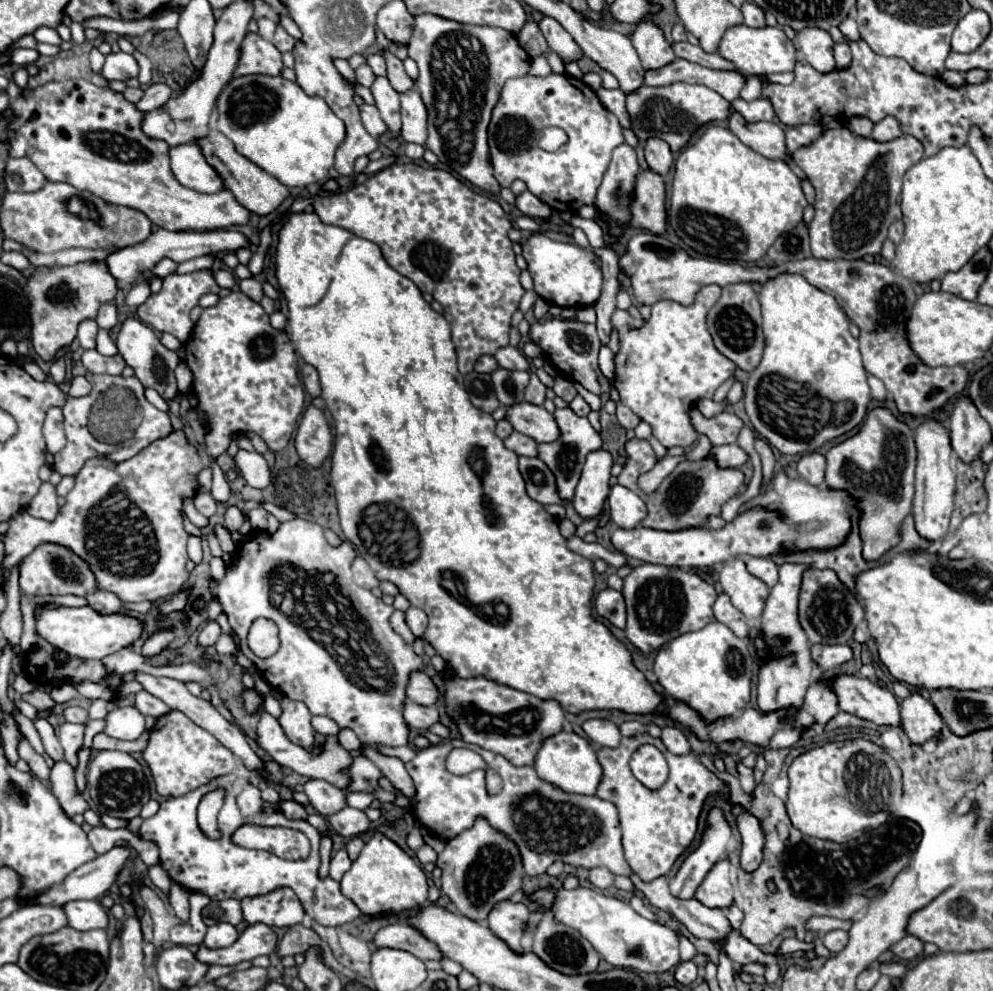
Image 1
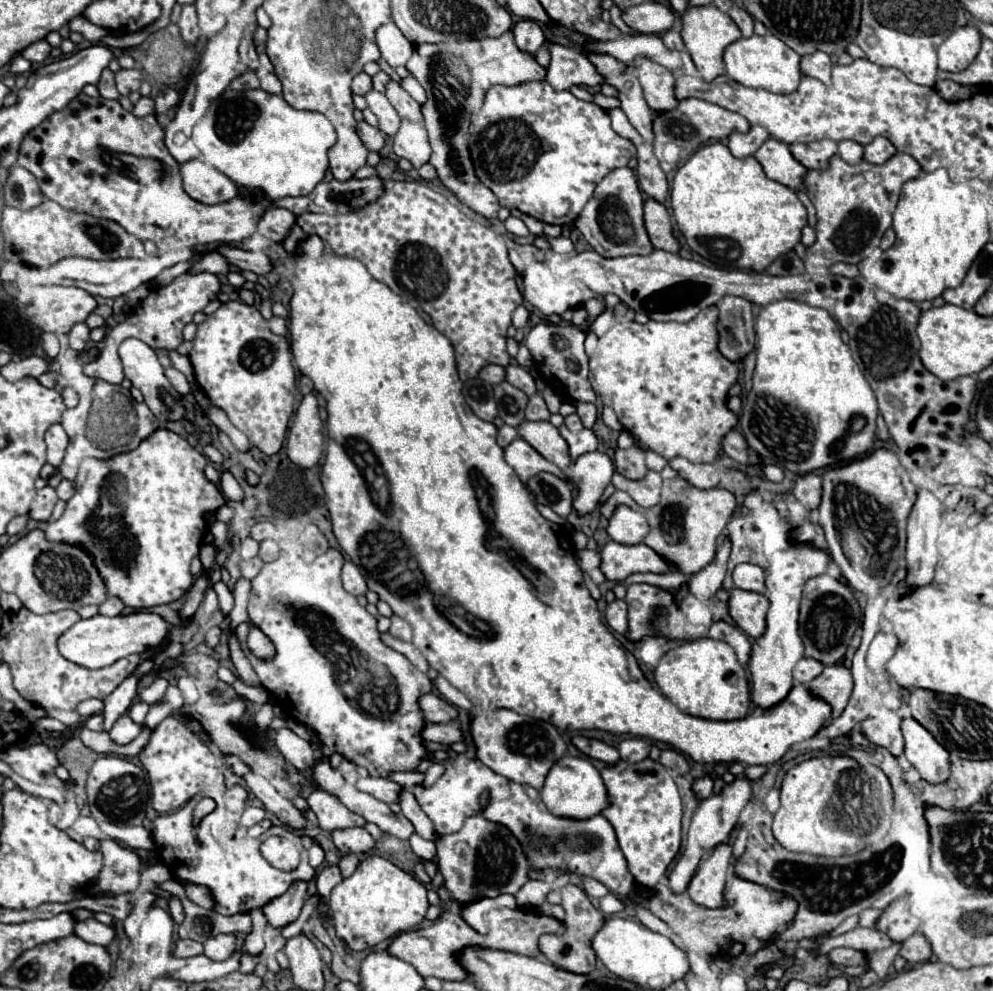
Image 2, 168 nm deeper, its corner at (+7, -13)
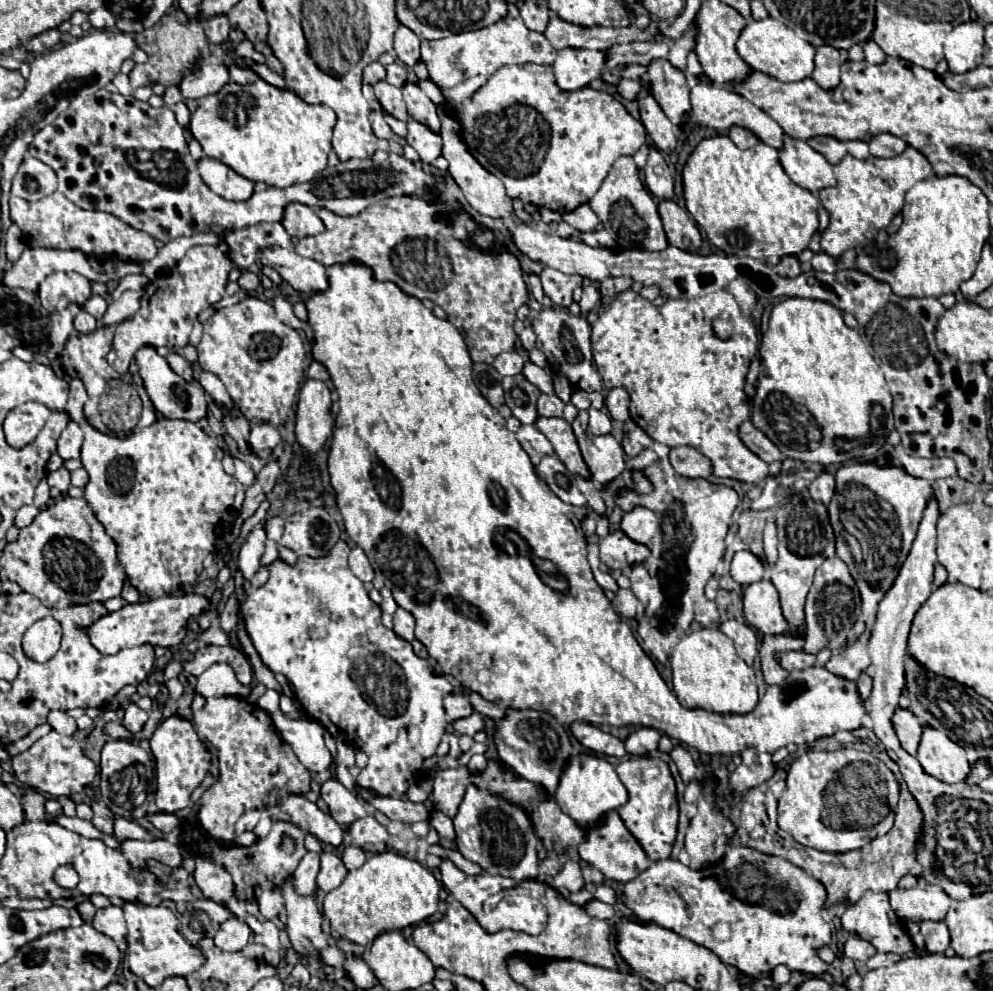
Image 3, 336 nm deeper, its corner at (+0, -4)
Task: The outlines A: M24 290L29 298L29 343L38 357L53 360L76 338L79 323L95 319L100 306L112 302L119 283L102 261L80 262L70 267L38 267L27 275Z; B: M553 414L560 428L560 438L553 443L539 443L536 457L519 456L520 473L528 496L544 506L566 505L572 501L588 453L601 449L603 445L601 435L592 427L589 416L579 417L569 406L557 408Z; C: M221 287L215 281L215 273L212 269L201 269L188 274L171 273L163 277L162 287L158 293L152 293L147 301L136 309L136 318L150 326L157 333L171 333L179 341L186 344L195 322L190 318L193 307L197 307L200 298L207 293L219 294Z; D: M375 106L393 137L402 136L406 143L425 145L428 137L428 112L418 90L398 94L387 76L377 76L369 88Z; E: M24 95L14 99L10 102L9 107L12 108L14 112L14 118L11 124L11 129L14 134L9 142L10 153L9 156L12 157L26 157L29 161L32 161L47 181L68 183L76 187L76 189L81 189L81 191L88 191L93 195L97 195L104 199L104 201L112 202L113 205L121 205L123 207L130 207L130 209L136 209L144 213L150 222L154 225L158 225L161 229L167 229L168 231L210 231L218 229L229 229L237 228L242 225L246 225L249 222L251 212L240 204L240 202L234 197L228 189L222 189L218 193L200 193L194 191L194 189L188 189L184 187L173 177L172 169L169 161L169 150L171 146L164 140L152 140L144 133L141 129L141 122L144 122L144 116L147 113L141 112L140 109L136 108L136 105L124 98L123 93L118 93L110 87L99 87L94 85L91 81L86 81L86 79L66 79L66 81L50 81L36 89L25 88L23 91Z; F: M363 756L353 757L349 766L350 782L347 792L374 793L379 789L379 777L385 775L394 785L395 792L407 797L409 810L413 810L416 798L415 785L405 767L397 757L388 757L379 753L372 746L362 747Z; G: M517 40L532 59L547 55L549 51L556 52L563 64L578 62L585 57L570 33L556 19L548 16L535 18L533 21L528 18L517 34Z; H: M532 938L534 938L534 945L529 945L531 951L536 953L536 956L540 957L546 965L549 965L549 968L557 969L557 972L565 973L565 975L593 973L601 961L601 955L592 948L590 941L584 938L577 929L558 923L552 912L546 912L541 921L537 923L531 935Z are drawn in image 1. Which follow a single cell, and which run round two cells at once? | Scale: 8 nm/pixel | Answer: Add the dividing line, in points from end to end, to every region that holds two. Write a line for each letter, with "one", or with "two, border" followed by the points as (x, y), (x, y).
A: one
B: two, border (536, 456), (551, 470), (556, 481), (556, 491), (567, 501)
C: one
D: two, border (399, 94), (400, 114), (399, 134)
E: one
F: two, border (363, 756), (365, 755), (382, 774)
G: two, border (538, 19), (537, 25), (550, 50)
H: one

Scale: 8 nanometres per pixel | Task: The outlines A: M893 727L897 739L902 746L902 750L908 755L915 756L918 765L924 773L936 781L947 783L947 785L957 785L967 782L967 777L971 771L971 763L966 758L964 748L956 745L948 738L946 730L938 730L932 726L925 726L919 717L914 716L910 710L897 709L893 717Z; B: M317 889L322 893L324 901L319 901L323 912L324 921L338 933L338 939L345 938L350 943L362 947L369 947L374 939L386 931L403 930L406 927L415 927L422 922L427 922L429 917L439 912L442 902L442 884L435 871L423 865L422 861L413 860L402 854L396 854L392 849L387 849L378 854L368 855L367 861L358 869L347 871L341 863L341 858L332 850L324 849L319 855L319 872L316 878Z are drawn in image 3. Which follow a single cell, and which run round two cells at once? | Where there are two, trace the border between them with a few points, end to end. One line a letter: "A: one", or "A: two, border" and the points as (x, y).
A: two, border (925, 726), (922, 729), (915, 755)
B: two, border (347, 871), (339, 885), (322, 895)

